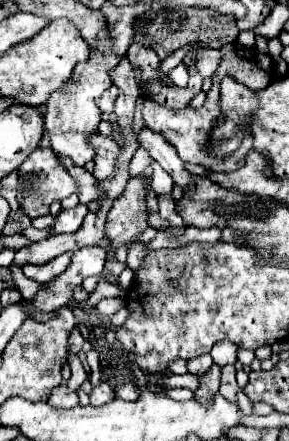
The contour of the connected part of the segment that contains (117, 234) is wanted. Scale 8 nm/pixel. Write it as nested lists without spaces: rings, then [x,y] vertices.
[[[151,168],[127,182],[125,192],[115,200],[111,212],[107,214],[105,238],[113,250],[125,246],[127,238],[131,240],[135,234],[141,234],[147,228],[143,176],[151,176]]]

